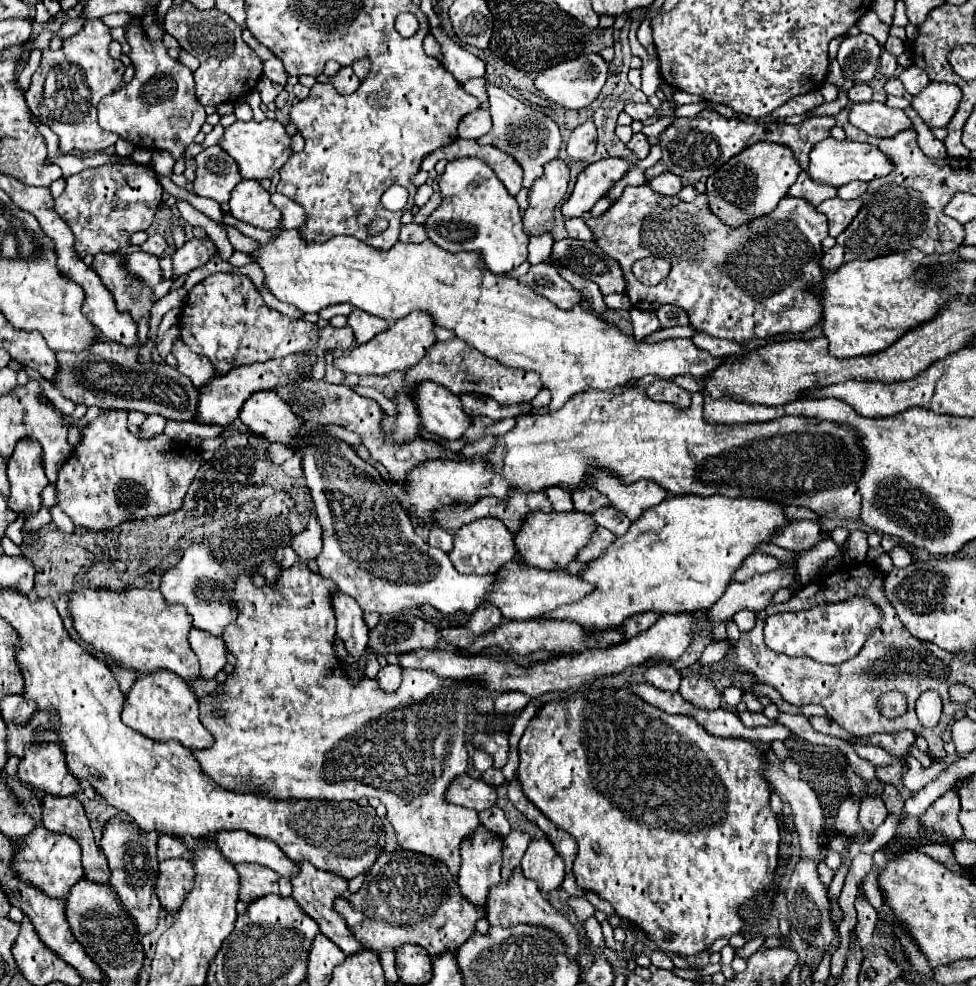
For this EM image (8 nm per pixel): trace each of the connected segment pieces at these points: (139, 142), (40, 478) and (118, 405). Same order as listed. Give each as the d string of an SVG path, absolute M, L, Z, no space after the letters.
M155 14L135 16L127 26L127 42L131 44L129 58L135 66L135 78L121 90L107 94L99 102L99 124L103 130L117 132L123 140L147 150L167 150L175 160L185 156L187 146L195 140L205 124L205 110L195 96L193 72L179 60L169 58L161 42L163 26L155 22Z
M17 442L7 462L11 484L9 508L17 516L31 516L41 508L41 492L49 484L43 468L41 446L37 442Z
M97 342L81 352L57 352L57 362L59 370L51 384L75 404L99 406L103 410L137 410L161 414L171 420L193 420L197 388L169 364L139 364L133 350L125 350L113 342Z

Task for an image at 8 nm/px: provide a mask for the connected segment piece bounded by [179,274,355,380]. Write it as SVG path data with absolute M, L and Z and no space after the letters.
M213 274L189 290L187 302L181 312L179 332L183 342L195 352L203 354L215 366L215 372L227 374L235 366L267 362L273 358L285 358L289 354L313 354L317 358L311 378L323 380L325 376L325 352L353 344L353 330L343 328L317 328L305 320L285 318L281 312L269 308L253 282L243 274Z

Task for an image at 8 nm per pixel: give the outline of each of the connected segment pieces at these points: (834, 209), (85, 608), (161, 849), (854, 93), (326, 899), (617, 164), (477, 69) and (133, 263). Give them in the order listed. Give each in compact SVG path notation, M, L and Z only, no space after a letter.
M833 198L833 200L825 200L825 202L821 202L817 206L817 210L827 216L827 220L829 220L829 234L833 238L837 238L849 226L849 222L853 220L853 216L857 214L859 208L861 208L861 198L857 198L857 200Z
M87 586L67 592L67 598L77 634L95 650L107 654L121 670L133 670L143 676L163 668L179 674L185 682L197 678L197 656L187 642L191 616L185 606L167 604L159 590L139 588L117 592Z
M161 834L157 842L157 860L171 860L171 858L181 858L185 856L185 844L179 838L173 838L171 834Z
M853 84L847 94L851 102L869 102L873 96L873 88L869 84Z
M299 862L299 872L295 876L289 878L291 884L293 884L293 898L299 902L299 906L319 924L321 932L327 934L347 956L351 954L357 954L361 950L365 950L361 946L361 942L357 942L347 926L347 922L333 910L333 900L343 894L347 890L347 884L343 878L337 878L335 874L329 874L329 872L323 872L323 870L315 870L315 866L311 862Z
M603 158L589 164L579 174L569 200L561 206L563 214L569 218L585 216L597 204L597 200L603 198L609 188L629 172L631 166L633 162L627 158Z
M443 28L431 30L431 34L441 42L443 48L443 66L457 78L457 82L465 82L471 76L485 76L486 64L475 54L461 50Z
M133 252L125 256L125 266L129 268L129 272L137 274L137 278L141 278L143 282L147 282L147 286L157 286L163 280L161 274L161 266L159 266L159 258L149 254L149 252Z

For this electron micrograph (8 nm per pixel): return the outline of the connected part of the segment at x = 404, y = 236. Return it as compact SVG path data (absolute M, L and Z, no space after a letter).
M405 224L401 226L401 234L399 234L399 240L405 240L405 242L423 242L427 238L425 234L425 228L421 224Z

